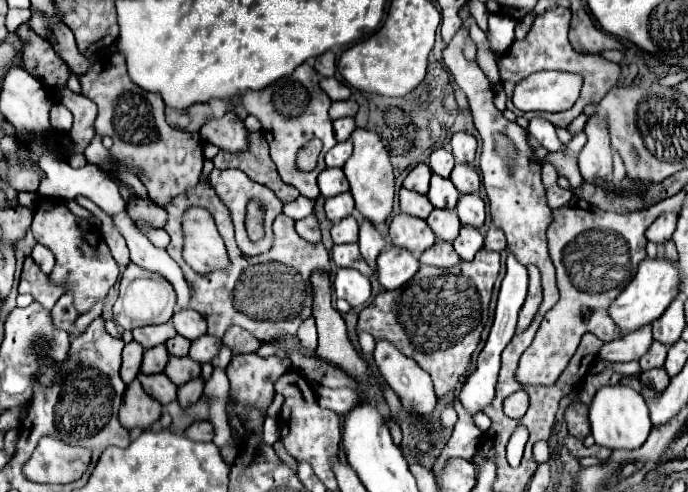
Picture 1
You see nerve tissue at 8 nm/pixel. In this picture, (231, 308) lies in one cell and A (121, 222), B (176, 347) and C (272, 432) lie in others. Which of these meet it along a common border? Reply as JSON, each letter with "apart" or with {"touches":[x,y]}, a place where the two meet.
{"A":{"touches":[182,274]},"B":"apart","C":"apart"}

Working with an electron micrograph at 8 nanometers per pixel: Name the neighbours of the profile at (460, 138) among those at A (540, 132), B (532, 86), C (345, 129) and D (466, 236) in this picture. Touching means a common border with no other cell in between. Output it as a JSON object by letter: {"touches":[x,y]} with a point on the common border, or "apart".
{"A":"apart","B":"apart","C":"apart","D":"apart"}

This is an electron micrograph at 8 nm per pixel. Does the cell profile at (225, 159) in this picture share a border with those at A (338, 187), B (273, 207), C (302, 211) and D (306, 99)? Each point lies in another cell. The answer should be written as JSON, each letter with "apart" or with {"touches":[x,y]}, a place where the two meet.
{"A":"apart","B":{"touches":[253,180]},"C":{"touches":[292,201]},"D":{"touches":[275,166]}}

